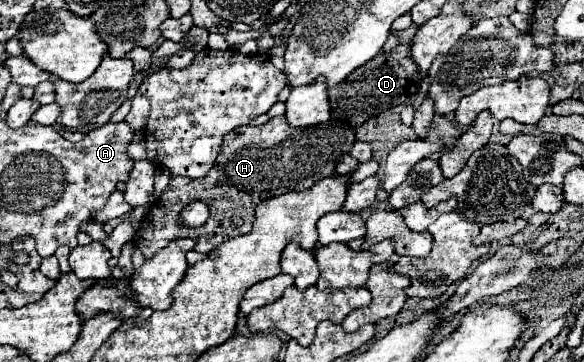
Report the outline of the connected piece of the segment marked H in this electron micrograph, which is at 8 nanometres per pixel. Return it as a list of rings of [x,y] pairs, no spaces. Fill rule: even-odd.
[[[285,116],[271,118],[263,126],[235,128],[223,138],[215,166],[205,178],[171,178],[169,186],[143,216],[133,244],[149,260],[175,238],[193,238],[197,240],[193,250],[207,254],[225,240],[249,232],[255,220],[255,208],[261,200],[293,190],[309,190],[319,180],[333,176],[337,162],[351,152],[355,140],[355,128],[349,124],[325,122],[313,128],[293,128]],[[189,200],[205,202],[211,212],[205,226],[197,230],[183,230],[181,224],[177,224],[177,216]]]

